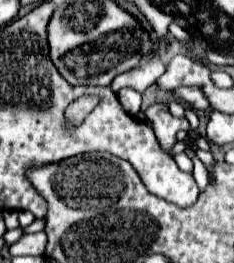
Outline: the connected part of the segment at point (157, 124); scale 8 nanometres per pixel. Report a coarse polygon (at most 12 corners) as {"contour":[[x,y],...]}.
{"contour":[[167,105],[145,111],[165,153],[177,143],[177,131],[189,131],[187,119],[177,119]]}

